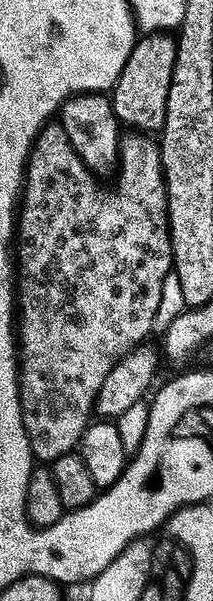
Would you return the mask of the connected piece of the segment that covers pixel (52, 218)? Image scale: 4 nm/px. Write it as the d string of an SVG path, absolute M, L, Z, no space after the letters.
M51 123L43 129L30 152L30 160L26 163L26 180L20 198L20 212L16 218L16 336L18 338L18 356L20 358L20 395L22 396L22 418L24 427L30 436L30 446L35 458L42 463L53 463L64 455L75 452L81 446L82 436L92 424L91 414L95 412L101 388L112 369L138 345L147 340L150 332L156 329L154 320L160 311L160 299L164 291L164 283L174 272L174 252L170 238L170 212L168 211L168 195L166 194L166 176L162 170L162 147L153 136L123 136L120 141L120 164L117 166L118 182L114 189L101 189L99 178L91 173L89 167L80 159L80 155L72 147L68 135L61 124Z

